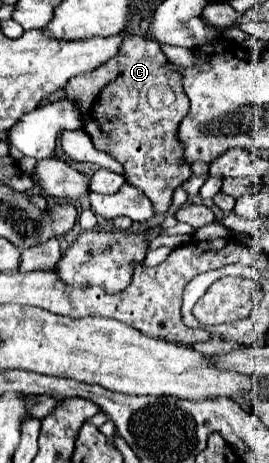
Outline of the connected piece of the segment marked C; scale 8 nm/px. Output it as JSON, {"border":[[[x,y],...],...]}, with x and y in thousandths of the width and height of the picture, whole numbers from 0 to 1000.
{"border":[[[480,73],[480,86],[450,95],[450,121],[420,121],[405,138],[383,138],[316,164],[271,164],[242,190],[242,203],[286,216],[309,281],[338,294],[353,320],[405,328],[435,350],[450,350],[465,363],[465,389],[546,419],[569,436],[576,462],[613,462],[636,445],[651,406],[710,380],[710,363],[680,350],[673,311],[658,302],[658,272],[703,238],[703,212],[673,190],[673,164],[621,147],[621,125],[606,121],[599,99],[569,86]]]}

